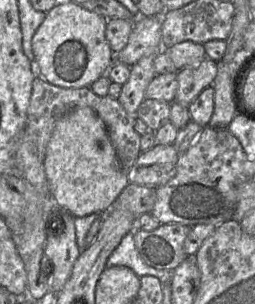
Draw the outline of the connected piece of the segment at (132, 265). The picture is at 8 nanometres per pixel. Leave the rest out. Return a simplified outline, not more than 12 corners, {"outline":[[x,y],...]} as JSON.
{"outline":[[134,231],[110,254],[106,267],[125,266],[138,277],[150,275],[171,283],[173,271],[146,264]]}

